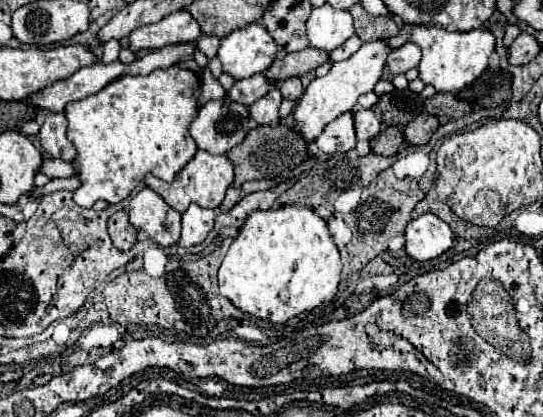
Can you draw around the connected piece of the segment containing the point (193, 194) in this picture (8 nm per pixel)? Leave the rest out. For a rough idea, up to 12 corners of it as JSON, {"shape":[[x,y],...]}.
{"shape":[[206,150],[164,182],[146,186],[180,214],[196,202],[218,208],[234,180],[232,162]]}

